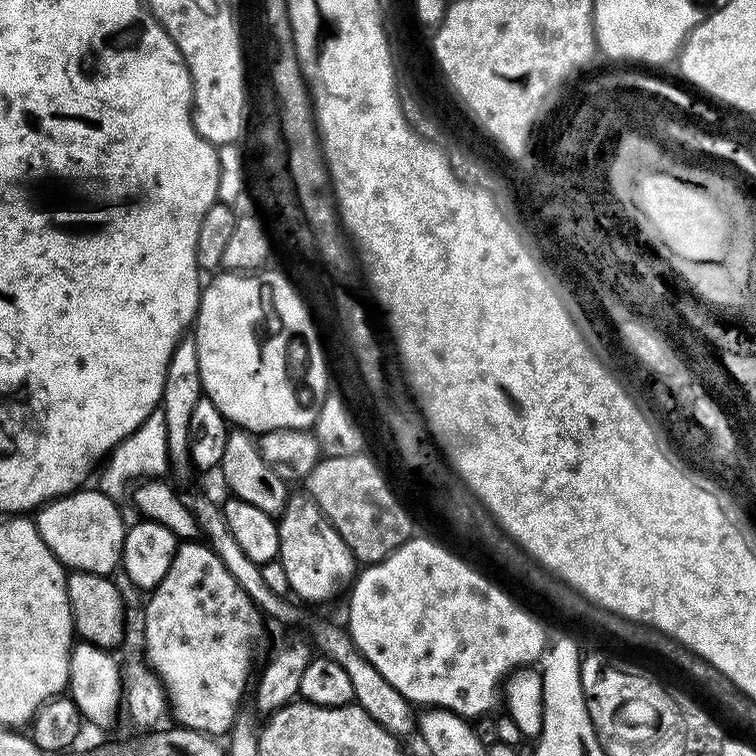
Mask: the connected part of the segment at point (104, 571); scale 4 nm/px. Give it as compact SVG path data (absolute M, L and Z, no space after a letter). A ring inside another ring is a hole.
M77 490L57 500L49 500L35 513L34 523L42 542L46 542L65 569L112 576L122 564L126 523L116 509L119 508L117 501L99 490L84 491Z

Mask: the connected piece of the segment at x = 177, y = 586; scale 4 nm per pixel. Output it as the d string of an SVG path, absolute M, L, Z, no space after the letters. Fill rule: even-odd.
M177 543L166 578L151 589L152 597L144 608L144 652L147 663L164 685L171 715L176 715L175 723L220 738L231 728L245 699L244 687L252 668L252 643L260 636L262 616L216 552L207 543L200 543Z

